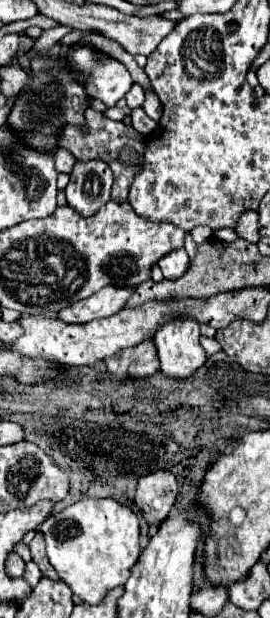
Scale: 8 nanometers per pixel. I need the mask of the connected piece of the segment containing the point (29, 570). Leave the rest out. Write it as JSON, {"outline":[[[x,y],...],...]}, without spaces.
{"outline":[[[29,561],[29,563],[25,565],[25,575],[23,575],[23,579],[25,579],[31,587],[35,587],[35,585],[39,583],[39,579],[41,579],[41,571],[35,567],[33,561]]]}

